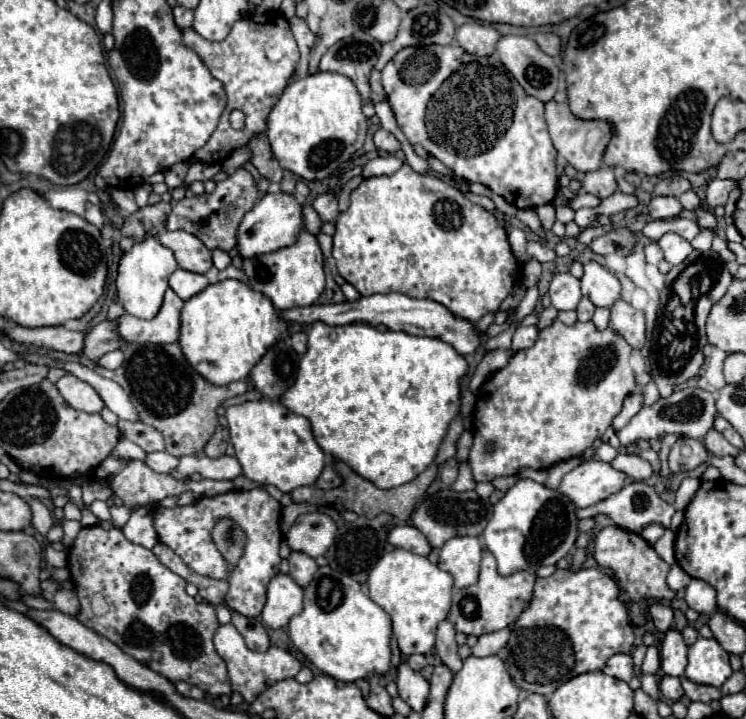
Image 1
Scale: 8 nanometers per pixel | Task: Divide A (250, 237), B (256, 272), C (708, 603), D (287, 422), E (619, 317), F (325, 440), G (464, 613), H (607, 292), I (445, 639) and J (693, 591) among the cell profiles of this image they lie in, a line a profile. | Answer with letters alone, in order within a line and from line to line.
A
B
C J
D
E
F
G
H
I

